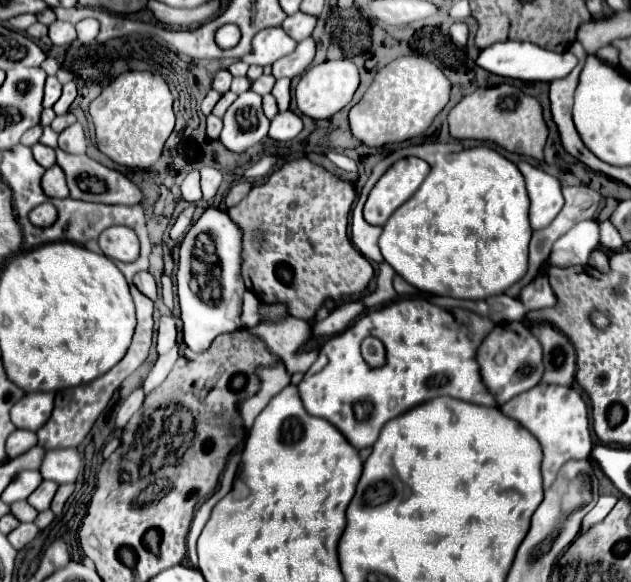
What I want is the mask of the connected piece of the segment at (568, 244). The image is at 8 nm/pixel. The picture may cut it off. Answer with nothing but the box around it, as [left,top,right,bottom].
[549,218,599,266]

